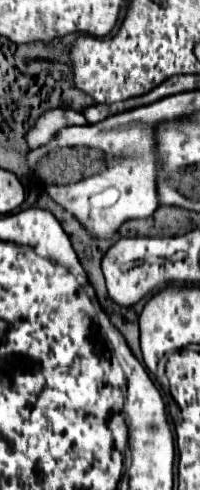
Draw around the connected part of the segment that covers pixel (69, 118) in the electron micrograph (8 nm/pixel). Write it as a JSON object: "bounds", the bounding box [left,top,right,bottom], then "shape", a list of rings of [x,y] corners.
{"bounds":[25,108,87,148],"shape":[[[55,108],[55,110],[47,110],[43,112],[35,124],[29,128],[25,140],[29,148],[39,148],[41,144],[47,144],[47,140],[51,140],[51,136],[63,128],[63,126],[71,126],[71,124],[87,124],[83,114],[67,108]]]}

